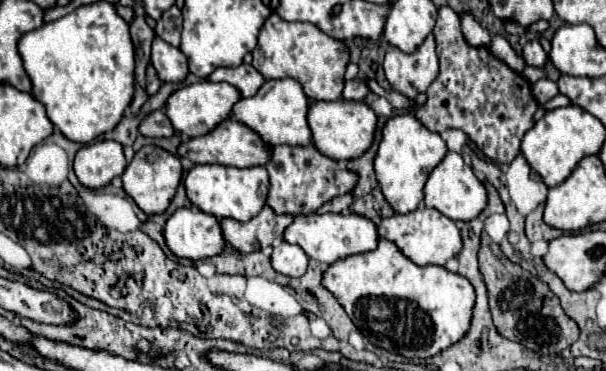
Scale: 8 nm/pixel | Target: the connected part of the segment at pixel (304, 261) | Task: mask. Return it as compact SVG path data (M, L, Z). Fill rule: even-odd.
M280 242L272 250L272 268L284 276L302 276L308 268L308 256L300 246Z

